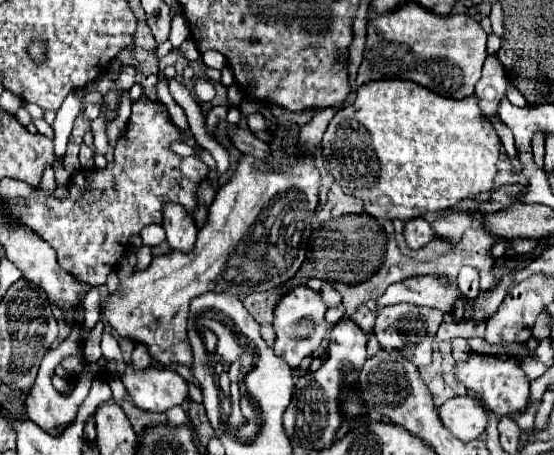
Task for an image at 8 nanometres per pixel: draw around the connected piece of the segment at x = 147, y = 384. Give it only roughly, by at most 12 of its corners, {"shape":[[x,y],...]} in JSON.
{"shape":[[169,369],[135,371],[123,385],[133,403],[165,413],[189,397],[187,381]]}

